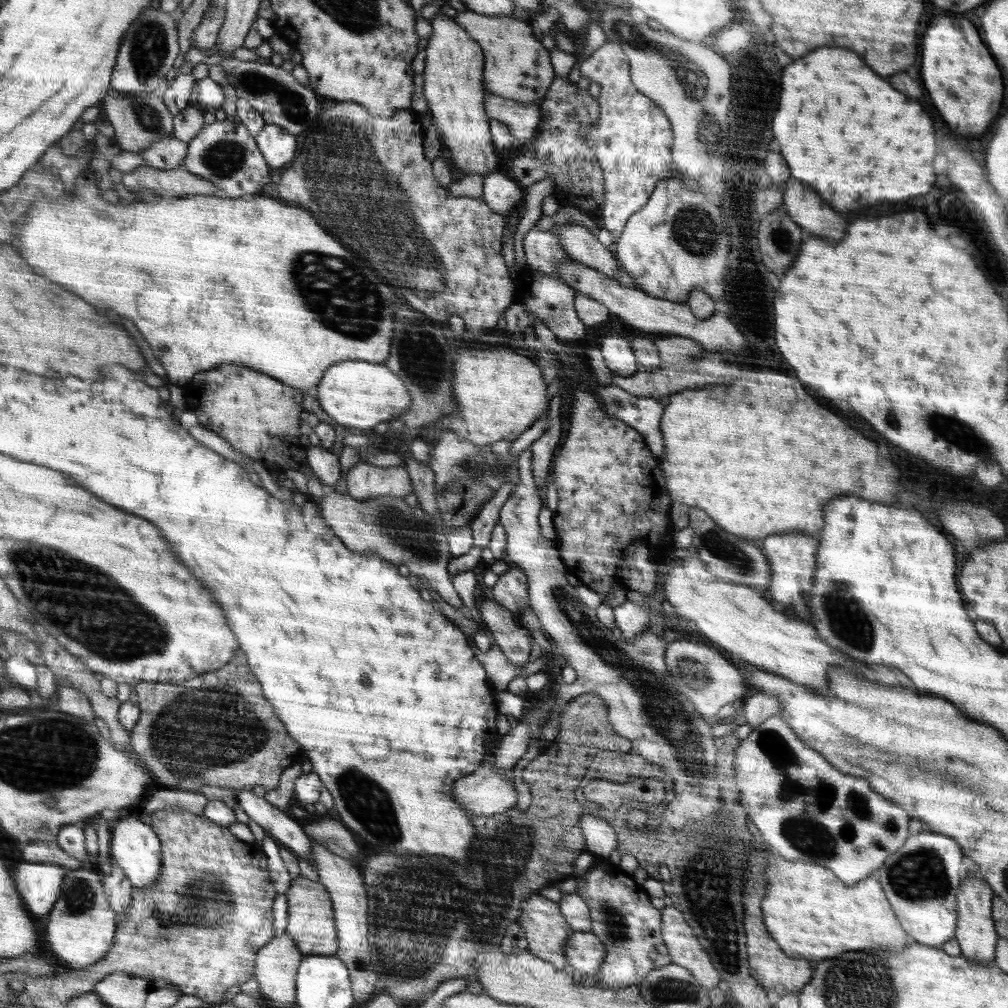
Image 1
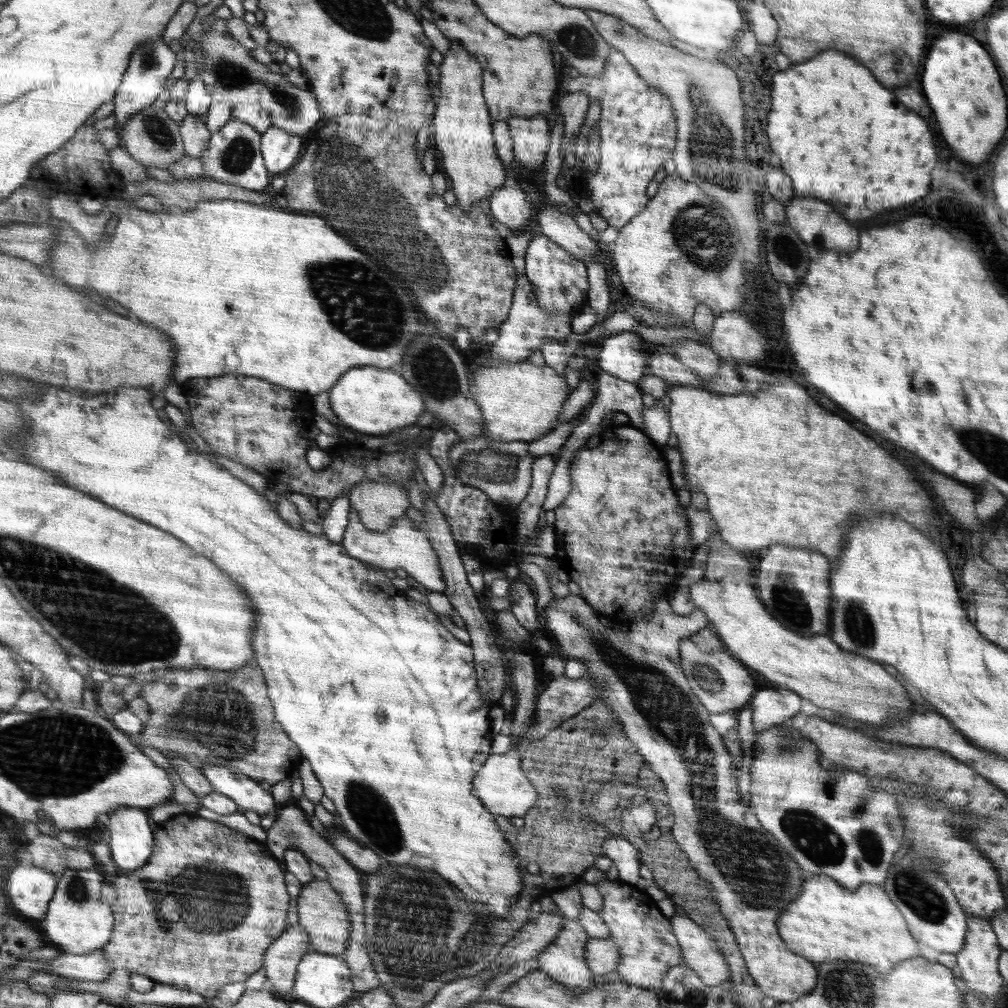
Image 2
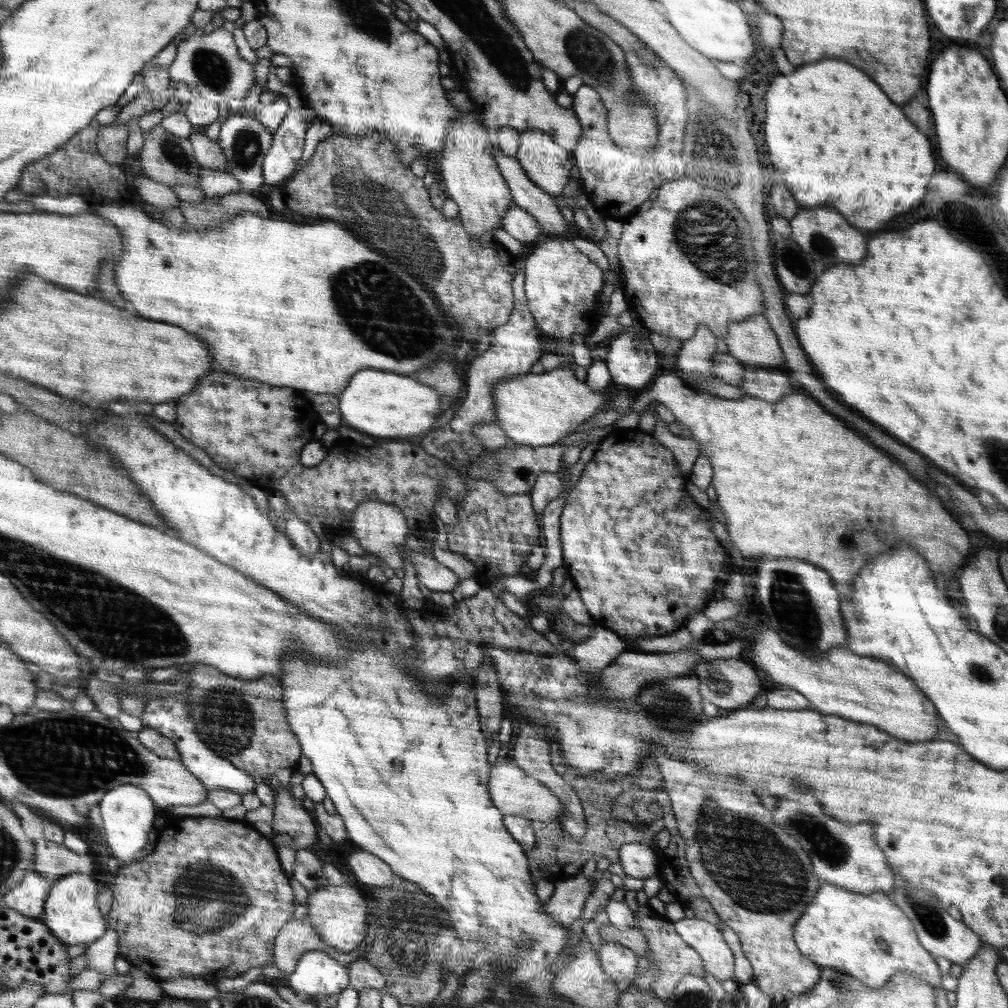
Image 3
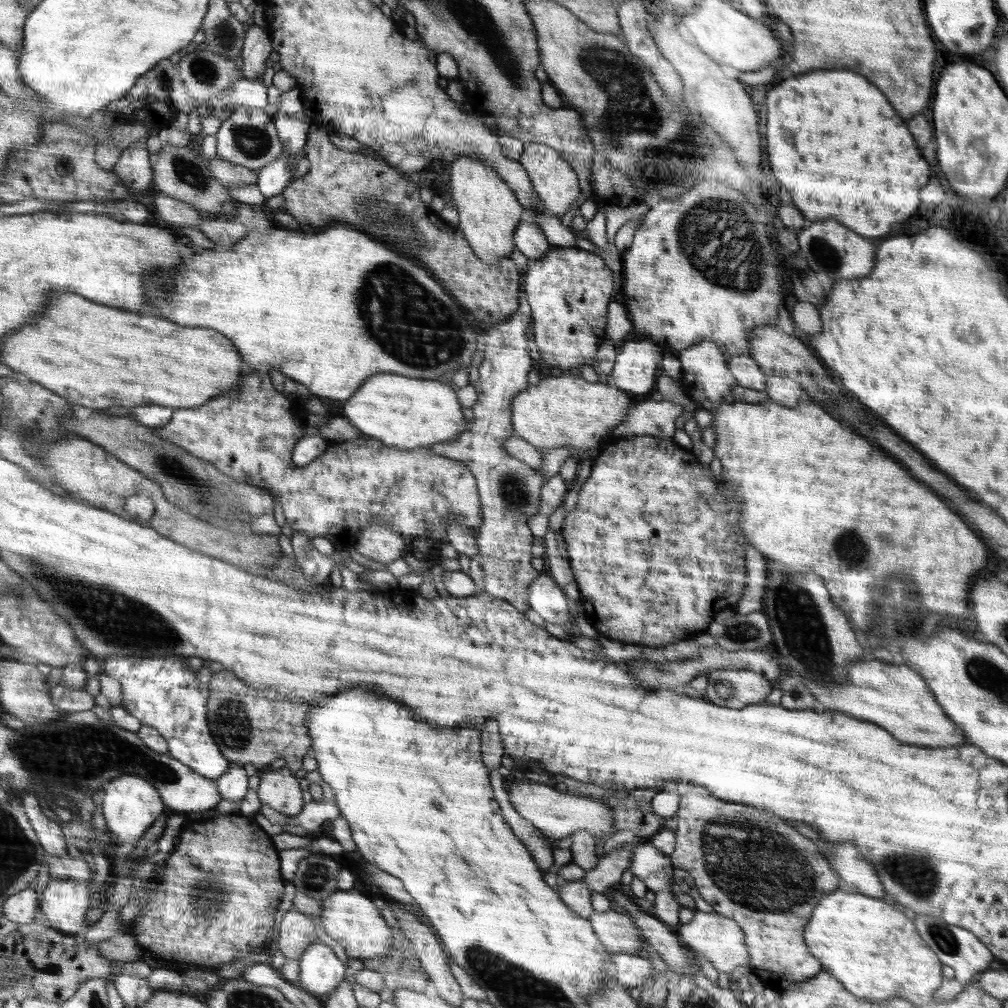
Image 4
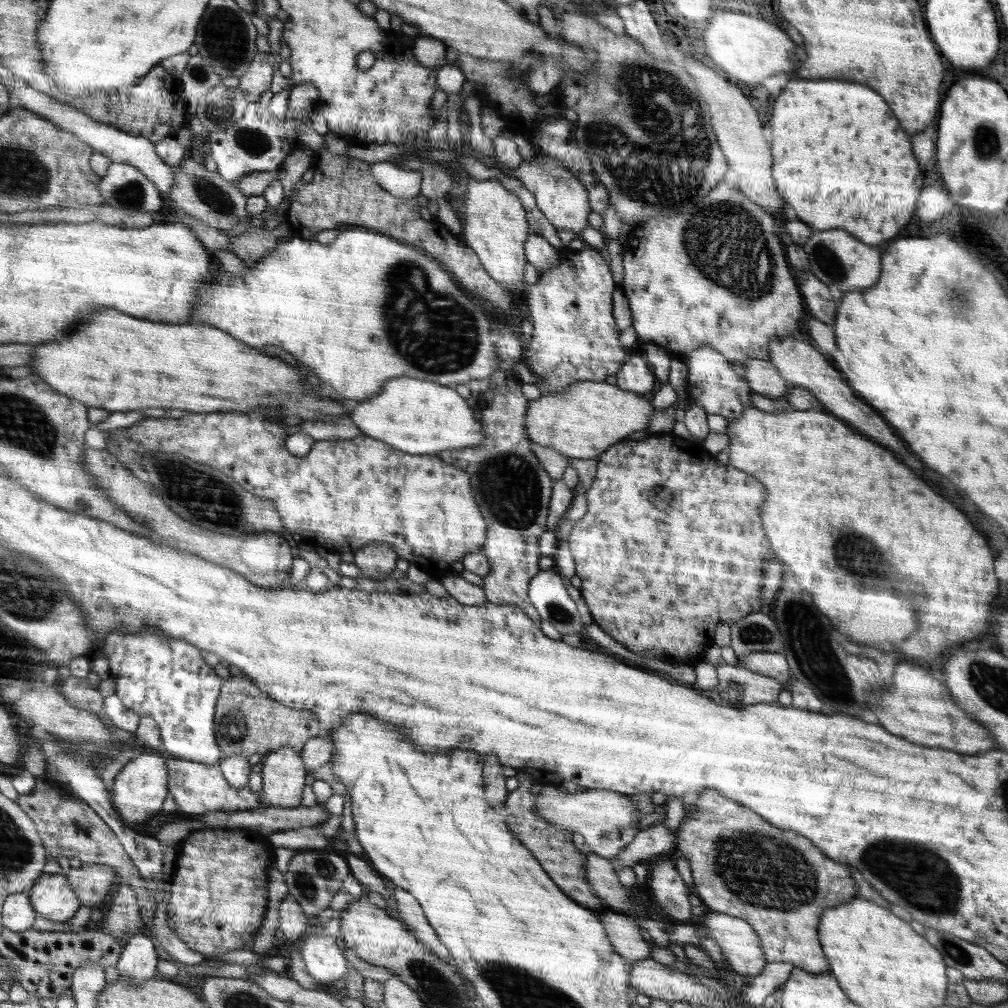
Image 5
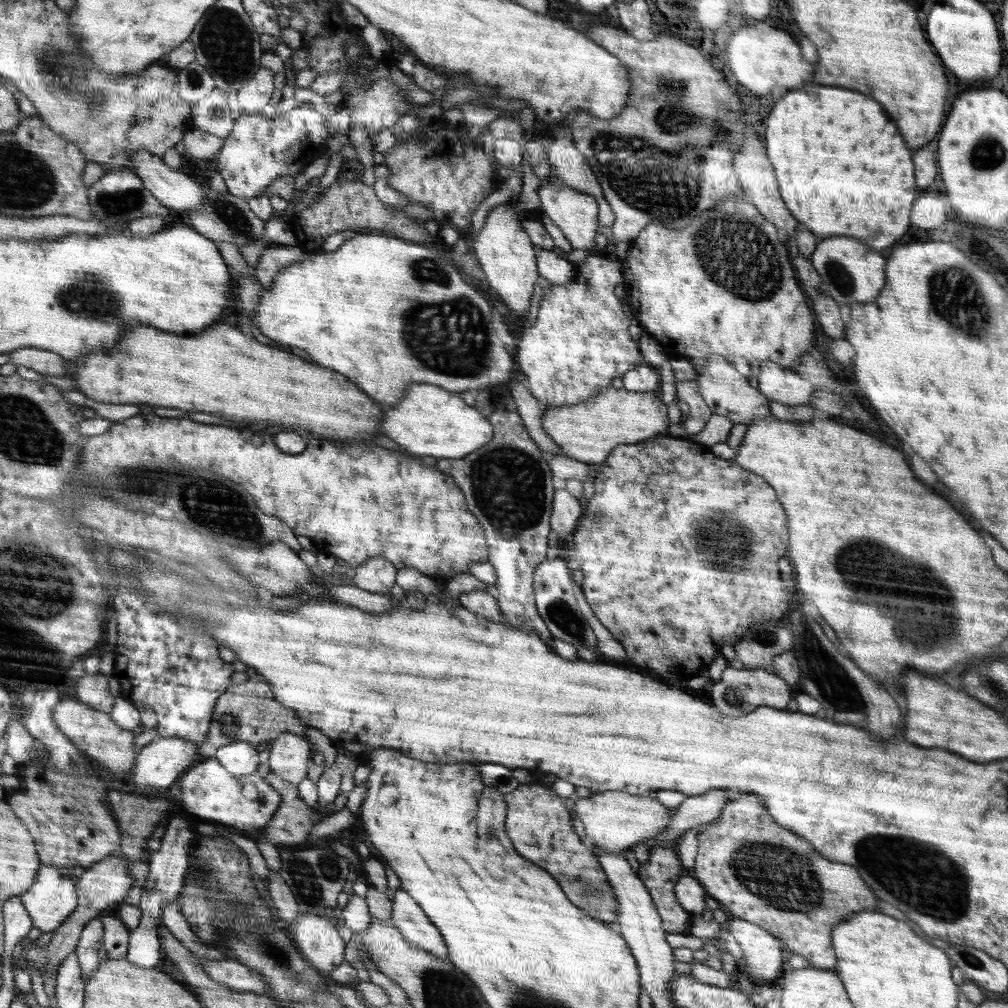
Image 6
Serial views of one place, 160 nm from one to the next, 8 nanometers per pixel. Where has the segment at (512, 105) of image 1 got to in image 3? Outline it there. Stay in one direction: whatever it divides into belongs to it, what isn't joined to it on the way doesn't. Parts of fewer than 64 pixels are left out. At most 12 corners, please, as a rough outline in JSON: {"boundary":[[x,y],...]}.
{"boundary":[[551,134],[519,135],[514,157],[535,186],[557,197],[571,155]]}

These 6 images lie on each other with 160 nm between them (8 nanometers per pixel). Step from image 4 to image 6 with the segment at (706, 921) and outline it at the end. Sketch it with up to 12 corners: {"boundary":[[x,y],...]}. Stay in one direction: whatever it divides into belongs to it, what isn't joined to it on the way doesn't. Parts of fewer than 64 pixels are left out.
{"boundary":[[738,917],[722,927],[744,953],[739,971],[767,982],[786,955],[774,934]]}

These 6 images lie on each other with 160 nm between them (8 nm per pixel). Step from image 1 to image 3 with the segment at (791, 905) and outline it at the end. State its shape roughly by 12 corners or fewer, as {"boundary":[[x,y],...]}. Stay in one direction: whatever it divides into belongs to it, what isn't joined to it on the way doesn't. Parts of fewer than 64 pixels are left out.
{"boundary":[[824,883],[800,952],[882,988],[941,986],[912,921],[882,892]]}

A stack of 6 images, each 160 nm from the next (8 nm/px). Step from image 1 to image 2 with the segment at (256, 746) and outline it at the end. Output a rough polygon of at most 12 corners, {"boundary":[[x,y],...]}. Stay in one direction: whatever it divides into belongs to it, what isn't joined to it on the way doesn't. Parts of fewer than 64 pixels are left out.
{"boundary":[[257,664],[168,670],[138,737],[271,786],[302,750]]}

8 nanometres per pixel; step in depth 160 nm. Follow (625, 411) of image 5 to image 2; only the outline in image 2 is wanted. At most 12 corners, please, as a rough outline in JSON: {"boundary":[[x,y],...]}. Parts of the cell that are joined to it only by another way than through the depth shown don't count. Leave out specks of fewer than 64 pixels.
{"boundary":[[551,366],[472,372],[484,438],[530,443],[572,390]]}

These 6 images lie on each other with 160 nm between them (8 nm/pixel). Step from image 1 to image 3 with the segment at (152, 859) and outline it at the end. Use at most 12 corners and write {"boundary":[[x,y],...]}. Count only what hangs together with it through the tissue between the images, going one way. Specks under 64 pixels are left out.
{"boundary":[[114,788],[99,807],[121,866],[146,846],[157,817],[142,788]]}

